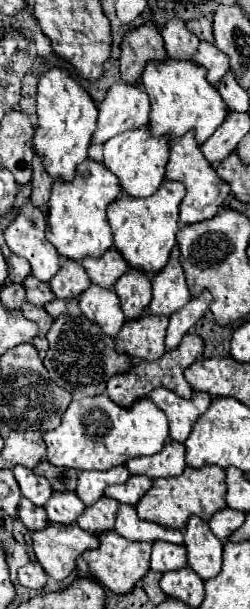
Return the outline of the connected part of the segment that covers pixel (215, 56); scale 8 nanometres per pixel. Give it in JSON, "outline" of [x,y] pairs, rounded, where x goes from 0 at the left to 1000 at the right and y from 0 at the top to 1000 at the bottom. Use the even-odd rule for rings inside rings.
{"outline":[[[804,67],[788,90],[772,90],[764,100],[828,113],[828,130],[852,140],[868,140],[876,130],[916,117],[916,94],[892,84],[868,84],[860,71],[836,67]]]}

